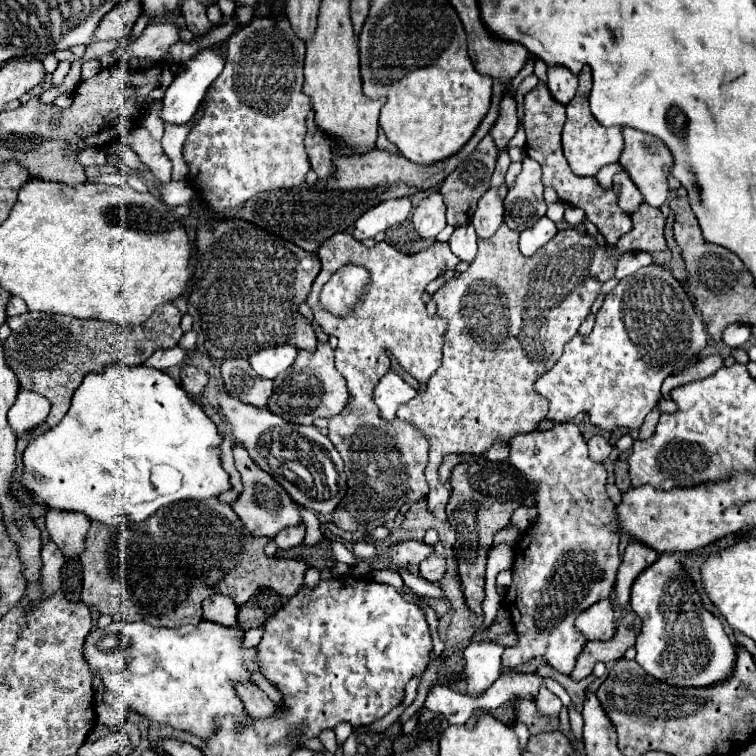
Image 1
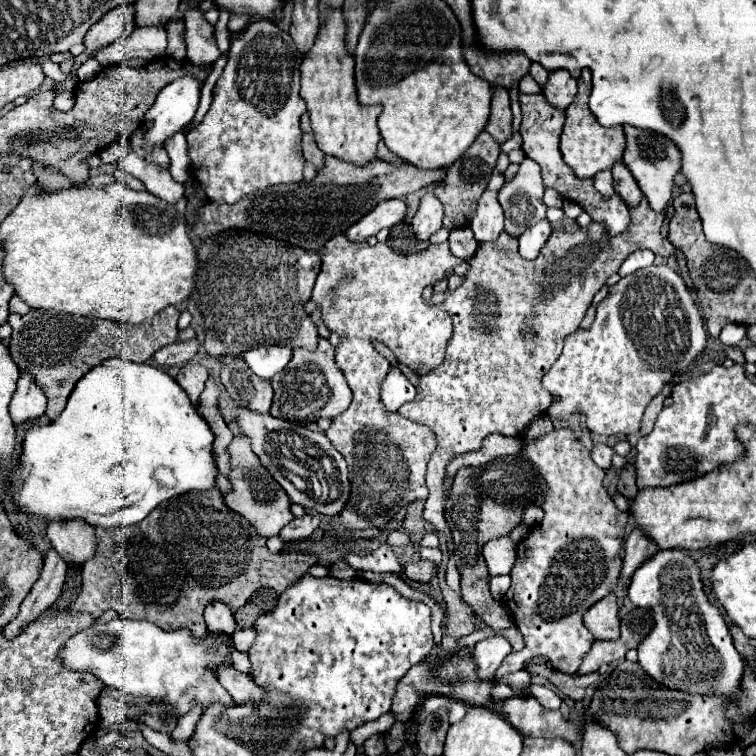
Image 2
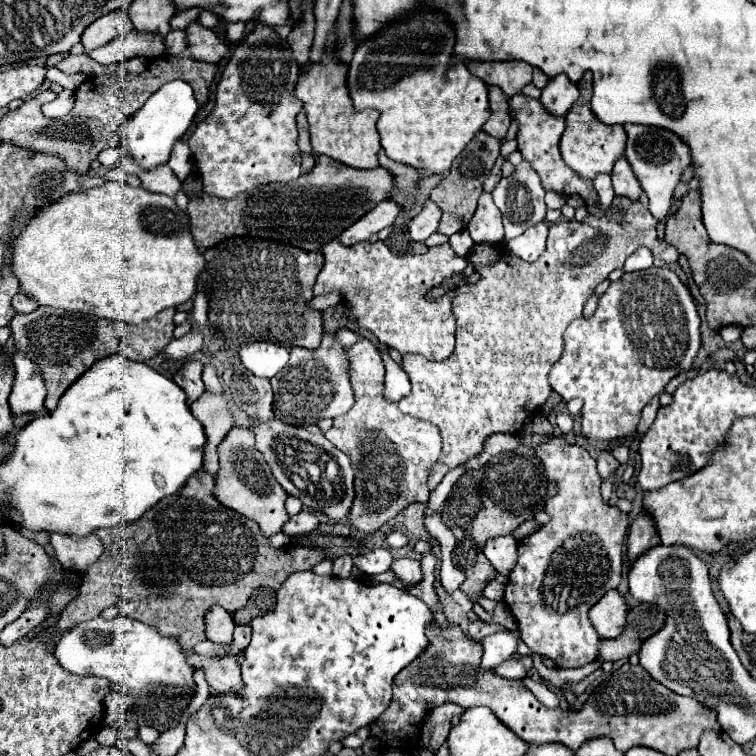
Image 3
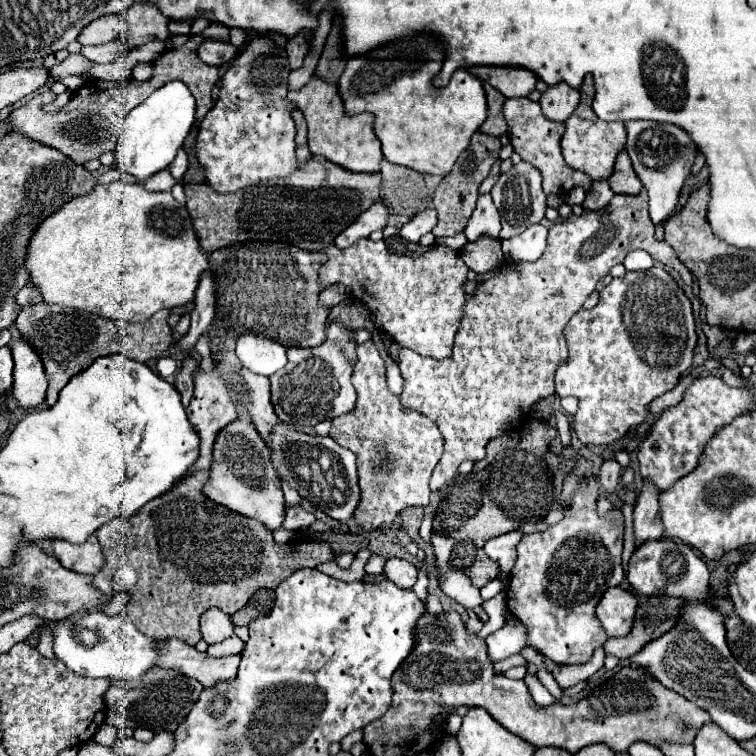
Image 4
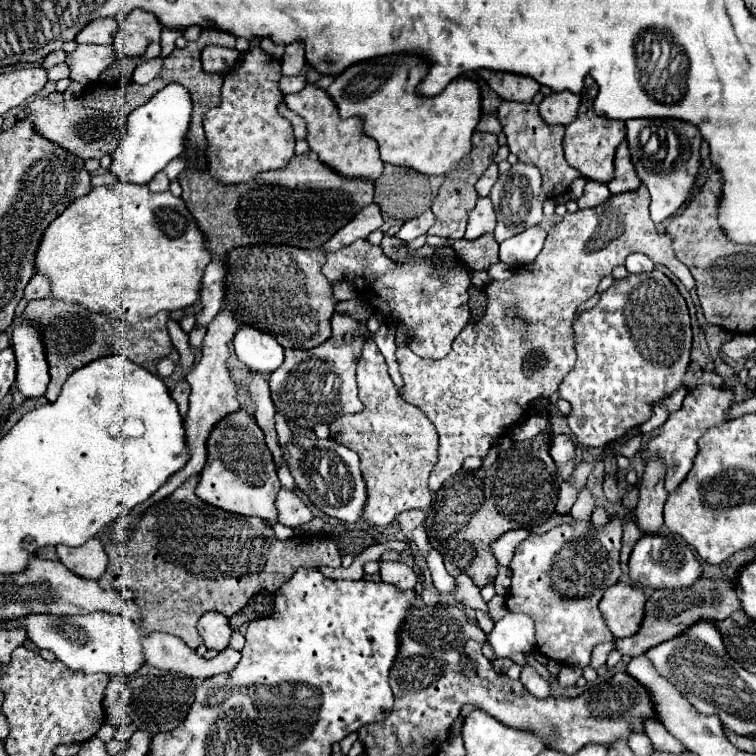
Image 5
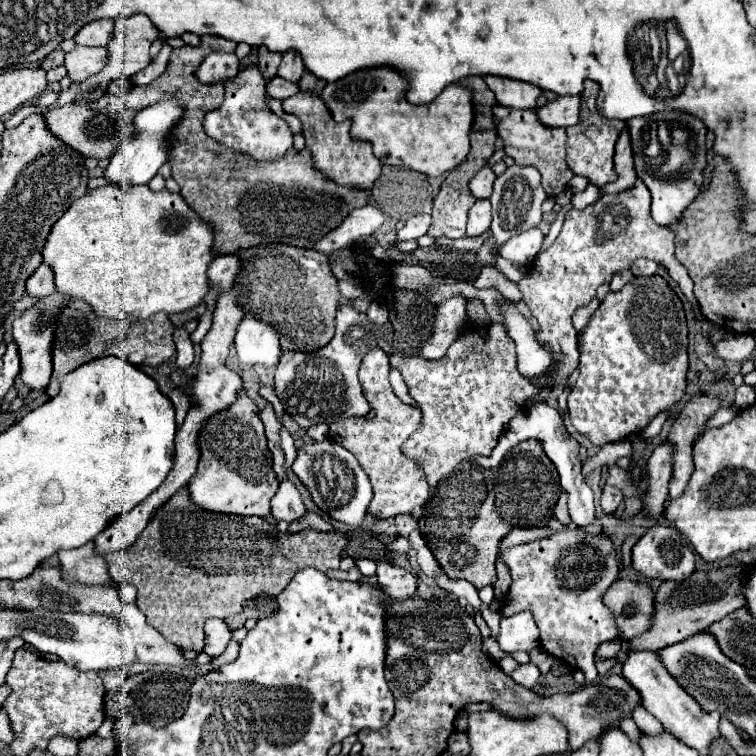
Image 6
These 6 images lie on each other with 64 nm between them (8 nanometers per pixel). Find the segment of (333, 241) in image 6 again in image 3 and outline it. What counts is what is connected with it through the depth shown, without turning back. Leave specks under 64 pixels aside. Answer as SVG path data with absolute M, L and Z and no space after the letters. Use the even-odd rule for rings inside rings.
M384 200L378 206L374 206L368 214L364 214L356 224L352 224L352 228L346 228L338 236L338 240L344 246L352 246L352 244L358 244L362 240L368 240L372 234L380 232L382 228L392 226L400 212L402 212L400 206L396 206L392 200Z

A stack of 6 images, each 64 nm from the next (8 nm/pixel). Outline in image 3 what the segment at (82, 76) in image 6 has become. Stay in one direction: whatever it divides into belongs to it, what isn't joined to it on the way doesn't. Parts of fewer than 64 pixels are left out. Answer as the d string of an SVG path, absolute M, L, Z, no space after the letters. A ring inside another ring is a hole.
M130 32L88 52L88 56L100 64L114 64L114 62L126 62L146 50L154 54L162 54L164 40L160 36L140 36L138 32Z

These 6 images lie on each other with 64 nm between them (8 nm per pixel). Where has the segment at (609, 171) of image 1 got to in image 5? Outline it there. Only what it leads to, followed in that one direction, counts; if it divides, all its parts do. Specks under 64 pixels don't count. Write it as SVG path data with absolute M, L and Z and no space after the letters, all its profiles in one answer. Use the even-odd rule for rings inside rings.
M588 180L584 194L576 200L576 204L578 204L578 208L594 208L594 206L604 204L608 198L610 198L610 194L606 190L606 184L598 184L598 182Z

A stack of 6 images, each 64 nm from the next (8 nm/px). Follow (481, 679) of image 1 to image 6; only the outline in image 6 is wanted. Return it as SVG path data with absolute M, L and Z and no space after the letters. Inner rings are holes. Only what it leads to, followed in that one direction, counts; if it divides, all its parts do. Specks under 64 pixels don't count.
M518 612L510 618L502 618L500 622L500 636L498 646L508 654L516 650L530 652L540 644L540 630L534 622L534 616L530 612Z

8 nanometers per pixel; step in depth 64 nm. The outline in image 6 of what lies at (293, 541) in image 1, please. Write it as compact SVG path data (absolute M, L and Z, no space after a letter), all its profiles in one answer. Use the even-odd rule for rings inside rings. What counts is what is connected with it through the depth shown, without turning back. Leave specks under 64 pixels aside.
M282 480L278 486L276 496L272 498L272 516L276 520L294 522L306 514L298 488L290 480Z

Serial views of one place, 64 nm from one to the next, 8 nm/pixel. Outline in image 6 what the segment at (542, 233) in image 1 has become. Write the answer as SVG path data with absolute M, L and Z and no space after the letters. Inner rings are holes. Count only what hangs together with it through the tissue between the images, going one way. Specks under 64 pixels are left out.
M538 228L526 230L526 232L510 238L500 248L500 256L514 260L514 262L520 262L520 264L530 264L536 258L536 254L542 246L542 240L544 240L544 234Z

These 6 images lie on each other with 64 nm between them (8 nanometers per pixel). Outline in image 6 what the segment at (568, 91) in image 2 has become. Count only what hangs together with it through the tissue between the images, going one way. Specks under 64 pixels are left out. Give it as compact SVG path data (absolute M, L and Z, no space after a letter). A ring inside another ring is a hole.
M562 96L554 102L548 102L546 106L538 108L538 120L548 128L568 128L578 122L578 110L580 110L580 96Z

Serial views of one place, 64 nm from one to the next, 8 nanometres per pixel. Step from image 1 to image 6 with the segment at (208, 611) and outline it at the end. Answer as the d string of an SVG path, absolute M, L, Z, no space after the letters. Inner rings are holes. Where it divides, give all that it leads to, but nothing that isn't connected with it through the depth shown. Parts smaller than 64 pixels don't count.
M212 618L208 620L208 624L204 626L204 632L206 632L206 646L204 646L204 652L210 656L210 658L218 658L224 650L226 650L226 644L230 642L230 628L224 624L224 620L220 618Z

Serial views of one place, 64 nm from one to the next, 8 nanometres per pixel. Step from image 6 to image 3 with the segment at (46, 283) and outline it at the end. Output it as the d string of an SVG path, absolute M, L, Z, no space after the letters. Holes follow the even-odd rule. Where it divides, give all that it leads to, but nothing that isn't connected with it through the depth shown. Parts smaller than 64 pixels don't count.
M18 292L18 294L14 296L12 306L14 306L14 308L16 308L16 312L20 312L20 314L28 314L28 312L34 312L34 310L38 308L36 300L34 300L34 298L30 298L30 296L26 296L24 292Z

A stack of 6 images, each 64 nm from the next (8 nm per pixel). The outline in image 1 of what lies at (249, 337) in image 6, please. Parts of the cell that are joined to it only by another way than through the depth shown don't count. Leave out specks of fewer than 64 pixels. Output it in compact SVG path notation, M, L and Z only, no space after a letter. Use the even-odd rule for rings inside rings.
M290 344L284 346L276 346L276 348L264 348L254 352L248 362L254 368L254 372L262 378L276 378L280 372L284 372L286 368L292 366L292 362L296 360L296 348Z

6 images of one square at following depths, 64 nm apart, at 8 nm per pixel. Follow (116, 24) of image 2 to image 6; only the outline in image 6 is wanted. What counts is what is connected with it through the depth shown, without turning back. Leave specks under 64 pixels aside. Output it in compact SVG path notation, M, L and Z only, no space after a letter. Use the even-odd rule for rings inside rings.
M94 20L74 36L74 42L82 46L106 46L112 38L112 28L114 20Z

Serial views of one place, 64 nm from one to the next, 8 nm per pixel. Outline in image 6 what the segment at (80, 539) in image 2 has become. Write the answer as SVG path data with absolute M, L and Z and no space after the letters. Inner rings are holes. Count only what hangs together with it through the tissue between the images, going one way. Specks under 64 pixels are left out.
M94 542L86 544L84 548L58 552L58 556L62 578L66 582L86 586L112 586L104 558L94 554Z

